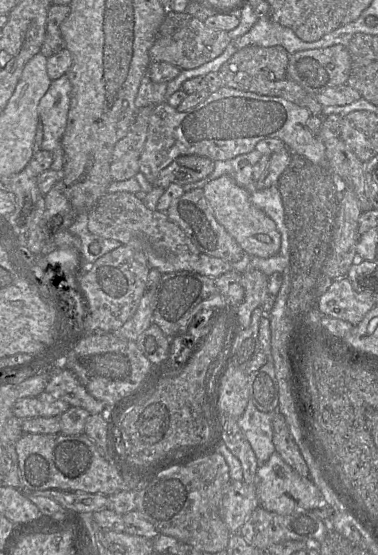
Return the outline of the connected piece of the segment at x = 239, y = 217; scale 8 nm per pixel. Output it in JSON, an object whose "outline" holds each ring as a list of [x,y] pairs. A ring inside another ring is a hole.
{"outline":[[[223,175],[209,181],[203,187],[203,192],[216,220],[237,242],[244,253],[269,258],[279,252],[281,235],[274,221],[264,211],[252,204],[250,193],[238,186],[230,176]]]}

